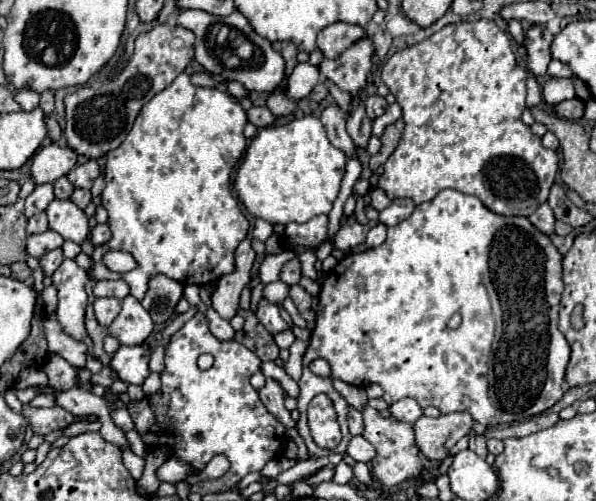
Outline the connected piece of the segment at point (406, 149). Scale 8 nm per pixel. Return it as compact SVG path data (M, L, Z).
M481 19L445 25L429 39L393 53L381 69L381 79L397 97L405 121L401 143L387 159L385 171L377 183L389 199L409 197L419 205L431 201L441 189L451 187L481 197L485 207L499 215L525 217L547 201L559 171L559 155L553 149L545 149L541 139L521 121L527 71L517 65L509 35L499 31L493 21Z

